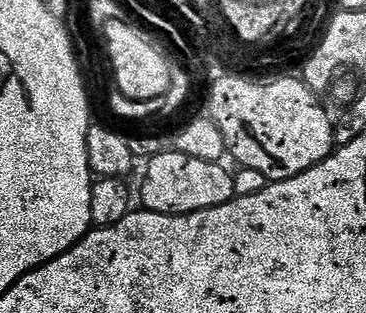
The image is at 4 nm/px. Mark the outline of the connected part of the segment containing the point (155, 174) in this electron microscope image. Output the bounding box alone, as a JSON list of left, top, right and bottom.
[141,151,232,215]

